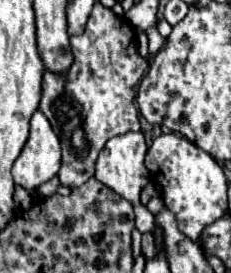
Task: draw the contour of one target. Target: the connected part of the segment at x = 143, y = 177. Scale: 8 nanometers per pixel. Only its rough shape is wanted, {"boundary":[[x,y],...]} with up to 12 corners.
{"boundary":[[141,131],[111,137],[97,179],[134,206],[135,228],[149,233],[153,213],[139,201],[149,183]]}

